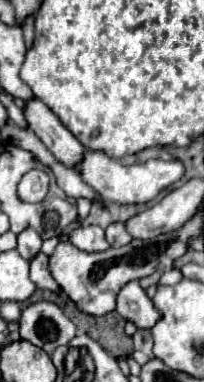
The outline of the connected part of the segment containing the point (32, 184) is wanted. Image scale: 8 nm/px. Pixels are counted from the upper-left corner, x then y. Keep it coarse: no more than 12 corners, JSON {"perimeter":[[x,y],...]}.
{"perimeter":[[26,172],[18,184],[24,202],[42,202],[48,194],[48,174]]}

